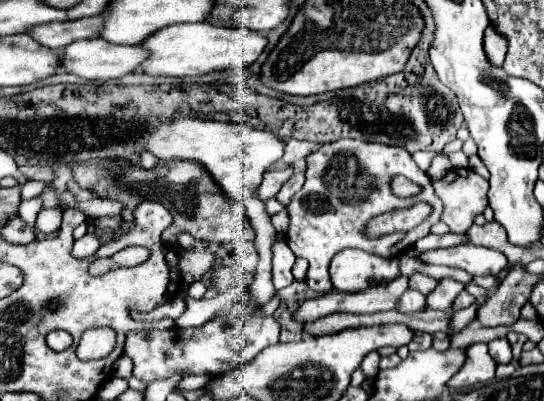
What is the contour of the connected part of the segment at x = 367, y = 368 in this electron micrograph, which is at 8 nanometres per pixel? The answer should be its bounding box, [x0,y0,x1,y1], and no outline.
[360,352,380,380]

